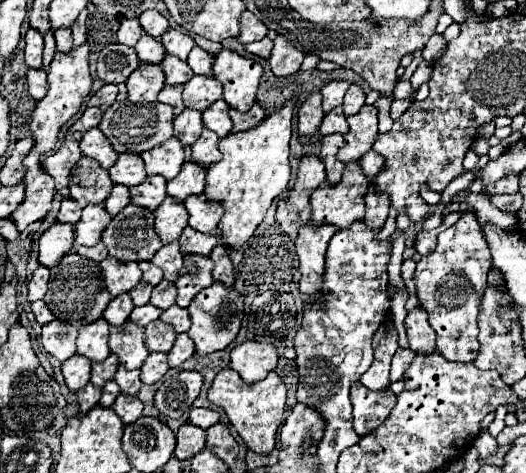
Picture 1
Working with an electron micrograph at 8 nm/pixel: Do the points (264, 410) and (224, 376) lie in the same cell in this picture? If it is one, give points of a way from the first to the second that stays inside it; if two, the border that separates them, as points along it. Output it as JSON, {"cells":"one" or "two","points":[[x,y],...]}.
{"cells":"one","points":[[245,391]]}

